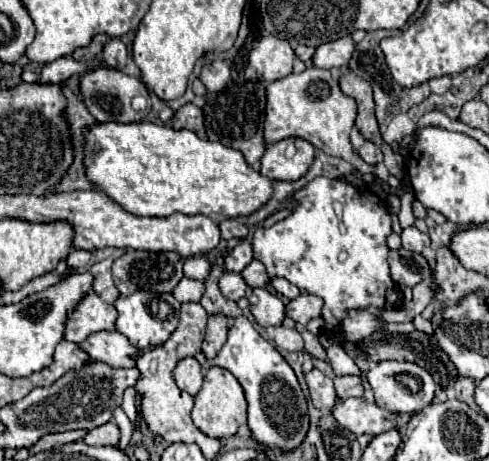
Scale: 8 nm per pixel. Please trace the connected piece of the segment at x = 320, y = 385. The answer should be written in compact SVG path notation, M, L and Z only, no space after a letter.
M312 369L310 373L306 373L306 385L308 385L310 399L316 409L332 409L334 403L338 401L332 379L320 373L318 369Z

